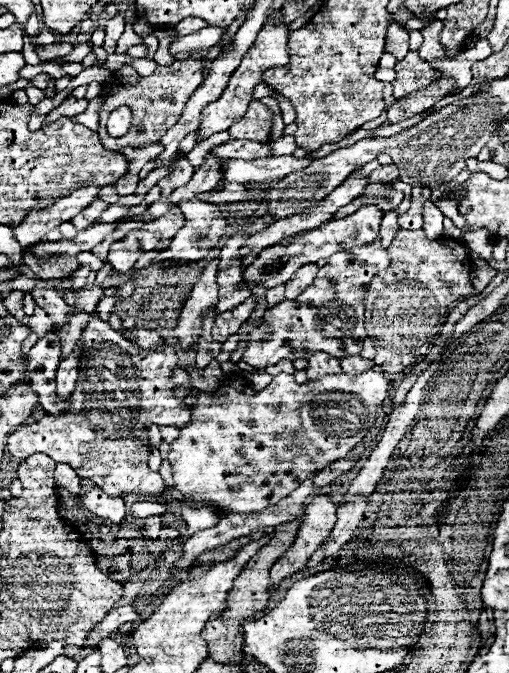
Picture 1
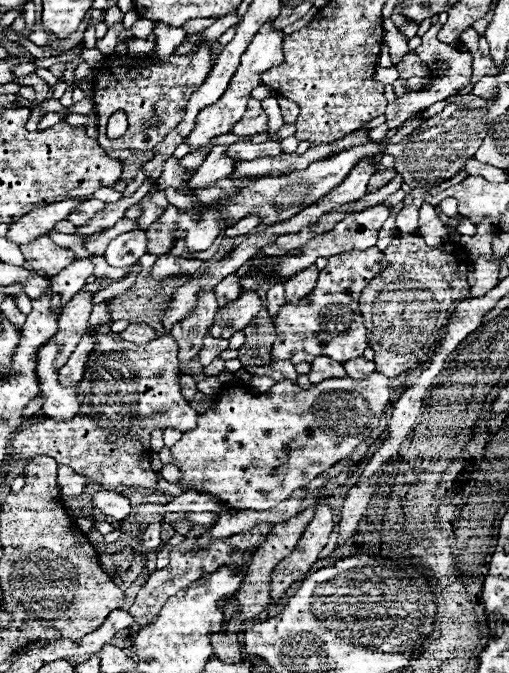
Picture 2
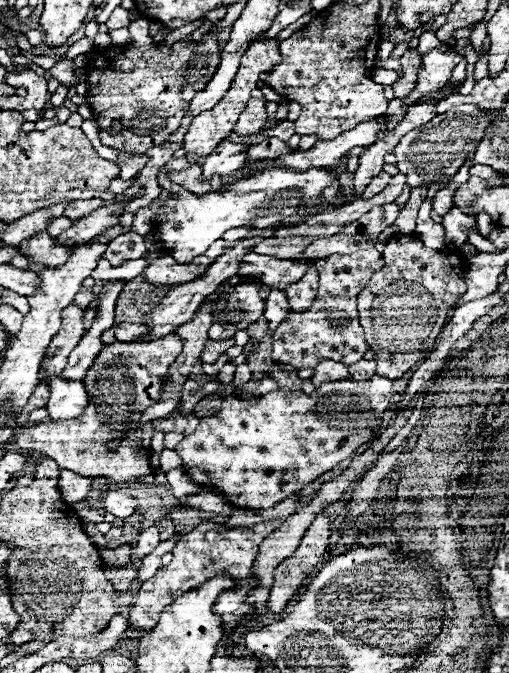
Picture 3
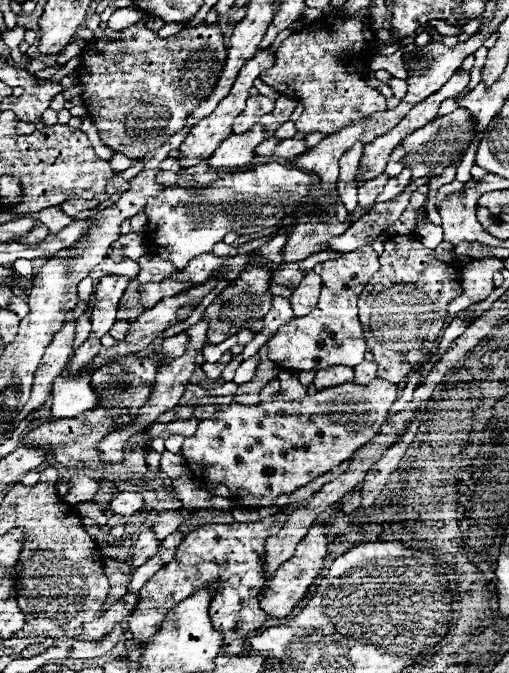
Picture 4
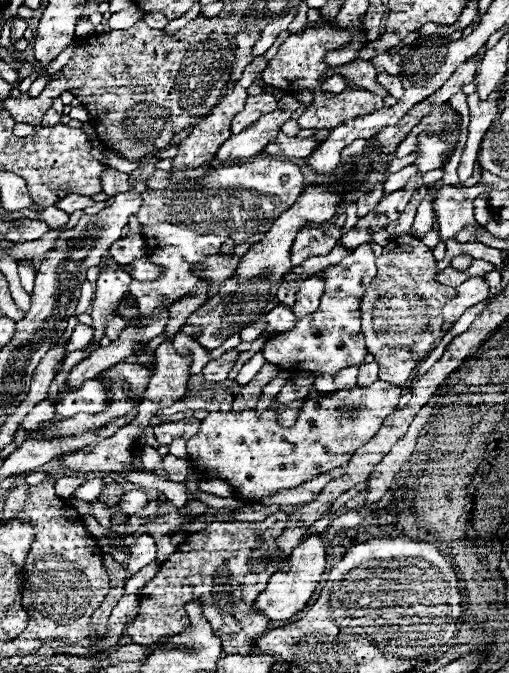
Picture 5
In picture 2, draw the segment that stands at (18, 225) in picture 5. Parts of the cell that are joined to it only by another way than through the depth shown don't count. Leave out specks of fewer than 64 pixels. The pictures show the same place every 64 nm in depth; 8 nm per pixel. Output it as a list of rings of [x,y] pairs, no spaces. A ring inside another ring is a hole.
[[[48,234],[42,238],[36,238],[30,244],[22,244],[20,250],[26,258],[28,268],[34,272],[54,274],[56,270],[62,270],[62,266],[68,266],[74,260],[72,250],[54,244]]]

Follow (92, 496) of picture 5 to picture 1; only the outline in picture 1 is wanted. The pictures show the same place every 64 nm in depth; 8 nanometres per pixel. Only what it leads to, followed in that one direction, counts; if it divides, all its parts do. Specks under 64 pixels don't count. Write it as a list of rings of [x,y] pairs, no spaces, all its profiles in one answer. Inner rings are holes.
[[[58,464],[54,478],[60,488],[66,488],[72,494],[80,494],[80,476],[68,464]]]

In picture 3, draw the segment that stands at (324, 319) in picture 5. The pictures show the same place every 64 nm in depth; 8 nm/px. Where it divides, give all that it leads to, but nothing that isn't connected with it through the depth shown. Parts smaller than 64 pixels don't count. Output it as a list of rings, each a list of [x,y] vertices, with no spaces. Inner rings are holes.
[[[358,250],[354,254],[334,254],[330,258],[326,258],[326,266],[320,272],[320,288],[318,288],[318,296],[312,304],[312,308],[308,312],[290,312],[288,318],[282,322],[273,334],[273,351],[272,360],[280,362],[280,364],[292,364],[294,368],[316,368],[322,360],[334,360],[334,362],[342,362],[346,366],[358,362],[364,358],[368,344],[364,338],[364,330],[358,322],[358,310],[356,310],[356,298],[360,294],[360,290],[368,284],[370,276],[374,272],[378,272],[384,266],[382,262],[382,254],[376,250]]]

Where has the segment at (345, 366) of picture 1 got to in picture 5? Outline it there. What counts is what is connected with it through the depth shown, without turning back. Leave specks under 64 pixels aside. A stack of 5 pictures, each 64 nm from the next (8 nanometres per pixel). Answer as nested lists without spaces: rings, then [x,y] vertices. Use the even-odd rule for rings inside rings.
[[[378,362],[372,364],[362,364],[360,374],[358,374],[358,386],[370,386],[372,382],[378,380]]]

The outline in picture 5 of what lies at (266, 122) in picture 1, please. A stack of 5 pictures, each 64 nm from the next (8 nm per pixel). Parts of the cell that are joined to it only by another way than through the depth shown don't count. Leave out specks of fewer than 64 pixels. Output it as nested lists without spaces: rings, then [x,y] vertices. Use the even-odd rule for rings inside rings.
[[[272,94],[248,96],[244,110],[234,116],[232,134],[238,134],[238,130],[244,130],[246,126],[250,126],[250,122],[256,122],[262,114],[270,114],[272,110],[276,110],[276,98]]]

